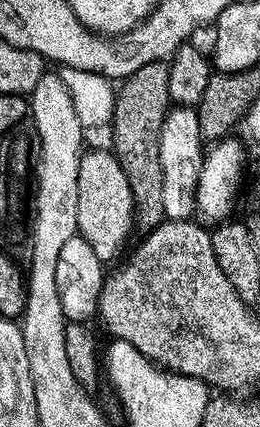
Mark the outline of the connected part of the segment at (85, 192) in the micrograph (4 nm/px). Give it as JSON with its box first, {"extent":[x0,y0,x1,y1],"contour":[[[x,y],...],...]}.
{"extent":[77,150,135,261],"contour":[[[84,150],[77,173],[77,233],[104,261],[115,259],[135,227],[135,202],[119,160],[110,150]]]}

